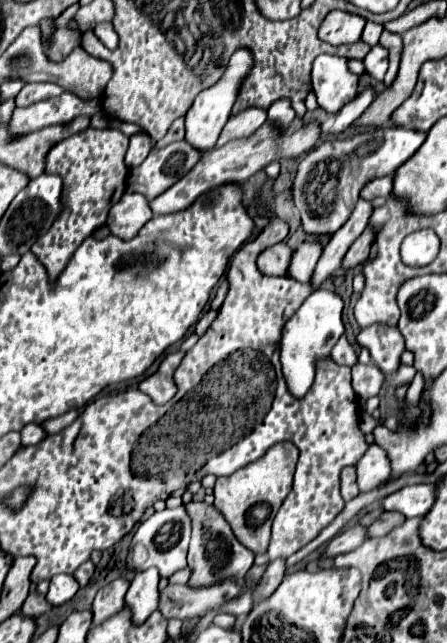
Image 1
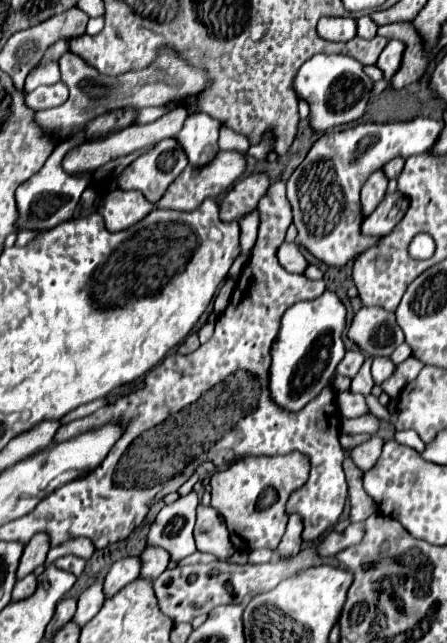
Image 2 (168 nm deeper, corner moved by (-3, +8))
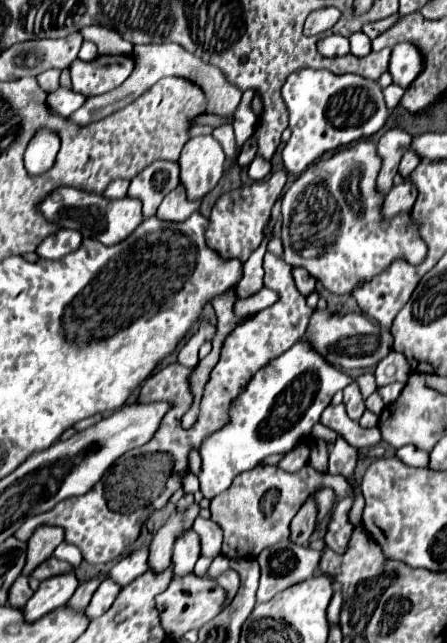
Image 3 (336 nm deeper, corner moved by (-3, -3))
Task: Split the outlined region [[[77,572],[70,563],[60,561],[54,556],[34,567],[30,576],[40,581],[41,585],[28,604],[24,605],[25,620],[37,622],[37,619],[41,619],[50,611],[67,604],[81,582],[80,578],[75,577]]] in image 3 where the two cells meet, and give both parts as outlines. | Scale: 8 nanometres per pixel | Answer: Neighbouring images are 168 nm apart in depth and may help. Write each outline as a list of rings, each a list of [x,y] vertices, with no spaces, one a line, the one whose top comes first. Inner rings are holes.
[[[51,556],[46,561],[43,561],[43,563],[38,564],[38,567],[34,567],[33,571],[30,572],[30,576],[37,581],[45,581],[45,579],[61,575],[61,573],[67,571],[72,571],[72,569],[70,563],[60,561],[60,559]]]
[[[77,569],[61,573],[45,581],[40,581],[39,588],[33,593],[28,604],[24,605],[25,620],[36,621],[62,605],[67,604],[81,579],[75,577]]]

